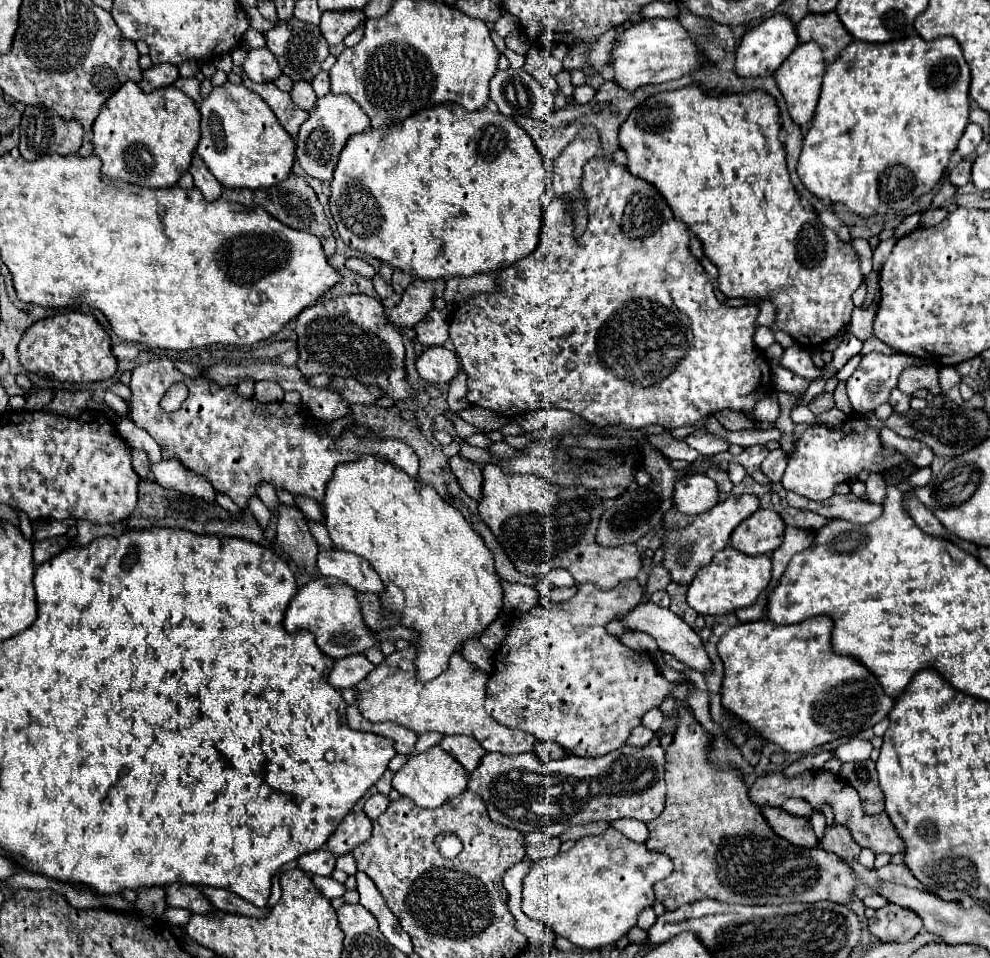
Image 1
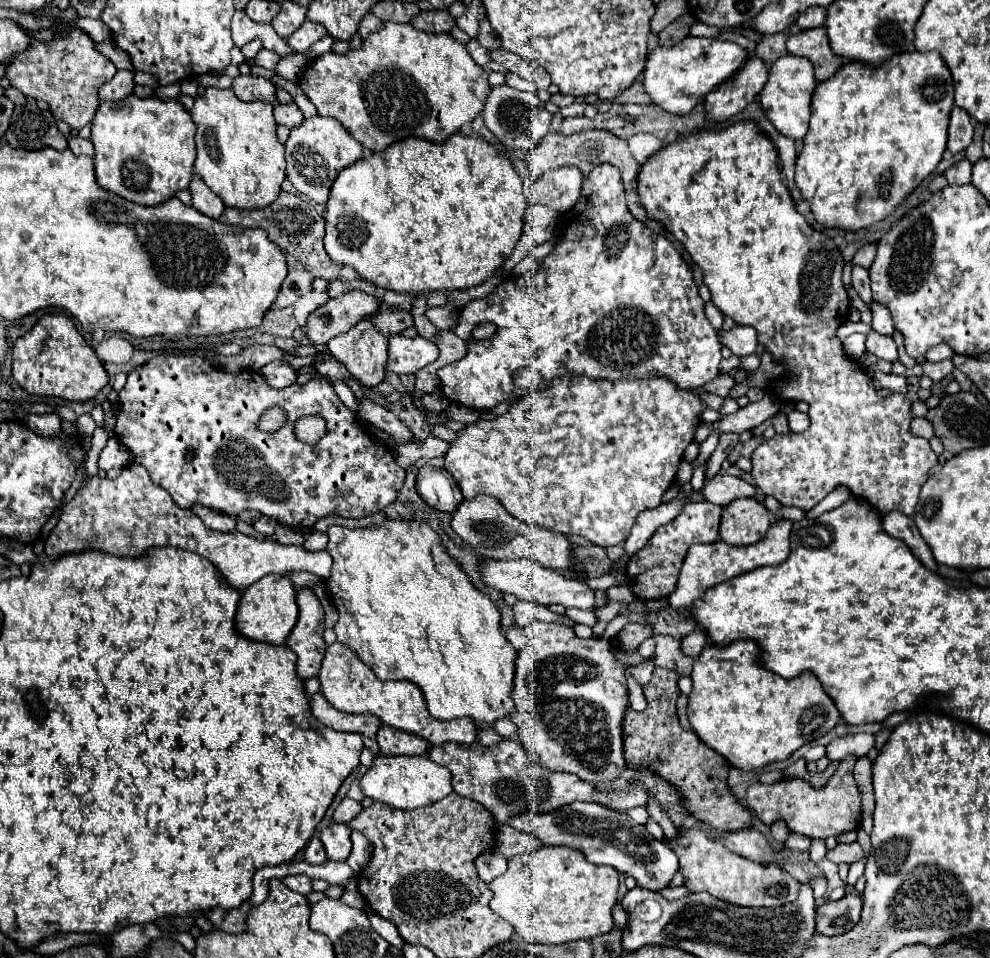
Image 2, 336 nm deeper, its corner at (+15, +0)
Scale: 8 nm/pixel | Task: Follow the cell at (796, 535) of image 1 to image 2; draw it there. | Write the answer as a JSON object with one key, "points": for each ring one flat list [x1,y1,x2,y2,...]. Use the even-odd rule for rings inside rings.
{"points":[[694,629,690,635,686,635,686,637,682,639,680,649,682,649,682,653,684,653,684,655,694,657,694,659,696,659,696,657,702,653,702,649,706,647,706,643,708,643,708,639,706,639,704,631]]}

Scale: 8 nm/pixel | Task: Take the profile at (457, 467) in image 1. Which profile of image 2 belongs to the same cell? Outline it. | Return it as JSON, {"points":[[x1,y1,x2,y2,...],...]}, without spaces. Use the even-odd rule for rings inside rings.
{"points":[[422,467,416,477,416,491,418,495,434,509,452,513,462,503,462,493,458,483,446,469]]}

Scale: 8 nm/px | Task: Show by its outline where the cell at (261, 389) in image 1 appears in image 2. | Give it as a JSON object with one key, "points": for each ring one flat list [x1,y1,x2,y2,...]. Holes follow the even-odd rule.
{"points":[[272,361,268,365,264,365,260,369,260,373,266,377,268,385,272,385,274,389,284,389,292,383,296,383,296,377,294,377,294,367,286,361]]}

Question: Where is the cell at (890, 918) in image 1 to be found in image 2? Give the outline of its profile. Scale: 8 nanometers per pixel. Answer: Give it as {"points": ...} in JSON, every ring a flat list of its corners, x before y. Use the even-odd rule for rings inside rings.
{"points":[[844,895,838,901,826,901,816,909,816,931,822,935,840,935,852,929,860,919,862,899,858,895]]}

